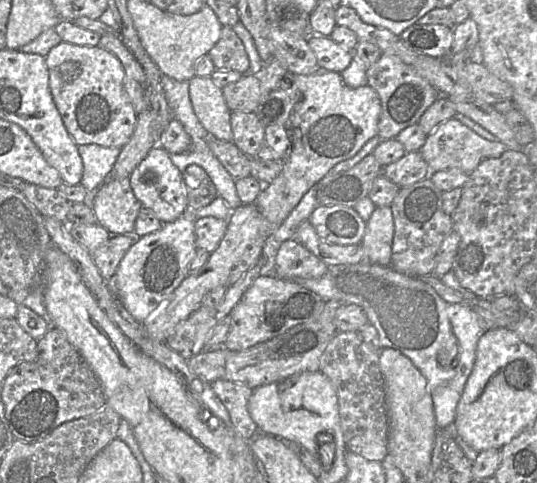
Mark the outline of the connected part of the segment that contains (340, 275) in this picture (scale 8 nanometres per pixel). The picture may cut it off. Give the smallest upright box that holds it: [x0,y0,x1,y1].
[291,261,484,429]

